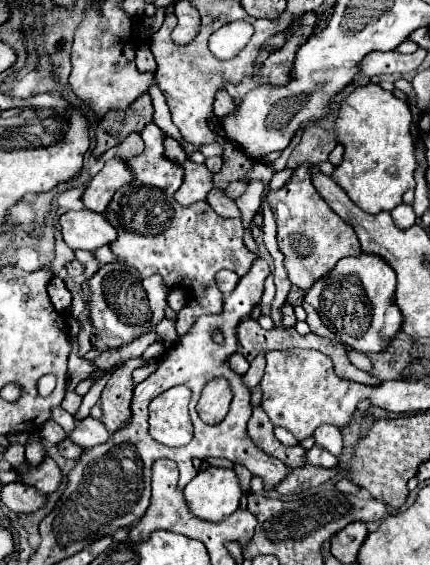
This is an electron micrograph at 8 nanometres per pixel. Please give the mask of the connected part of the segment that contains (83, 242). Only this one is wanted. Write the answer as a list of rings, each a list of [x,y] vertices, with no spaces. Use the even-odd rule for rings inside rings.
[[[69,210],[59,218],[63,240],[69,248],[95,250],[115,240],[115,228],[107,224],[103,214],[91,210]]]

